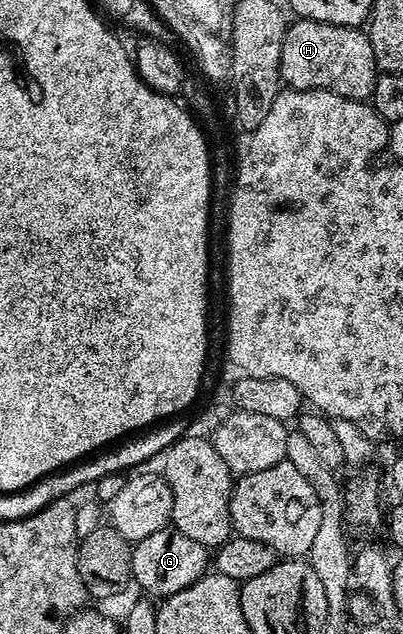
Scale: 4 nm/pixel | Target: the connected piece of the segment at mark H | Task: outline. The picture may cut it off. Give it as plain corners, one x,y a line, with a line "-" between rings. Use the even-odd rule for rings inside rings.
298,18
291,21
283,38
279,72
292,90
331,90
345,98
366,100
373,95
380,73
370,35
356,26
337,26

